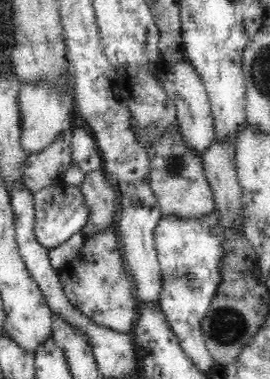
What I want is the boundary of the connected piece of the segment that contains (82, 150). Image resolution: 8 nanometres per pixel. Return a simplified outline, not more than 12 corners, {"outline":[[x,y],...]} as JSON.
{"outline":[[72,131],[72,162],[85,174],[103,168],[94,136]]}

